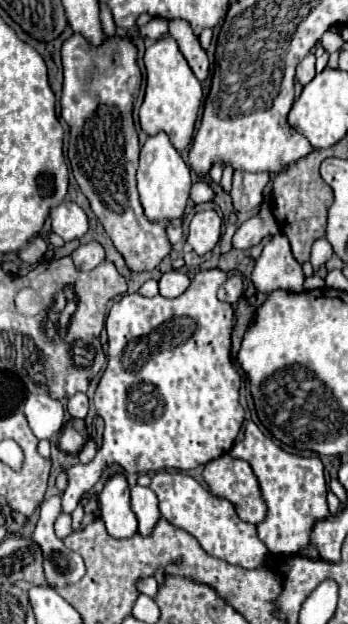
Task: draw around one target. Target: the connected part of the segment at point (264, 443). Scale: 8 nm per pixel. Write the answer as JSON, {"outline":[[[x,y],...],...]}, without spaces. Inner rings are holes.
{"outline":[[[255,423],[245,425],[243,441],[235,443],[229,455],[245,459],[259,479],[269,513],[267,519],[257,525],[257,533],[259,539],[267,545],[267,549],[275,555],[291,555],[307,547],[313,523],[329,515],[325,499],[327,483],[323,475],[323,463],[319,461],[319,457],[299,457],[283,451],[269,437],[265,437]]]}

